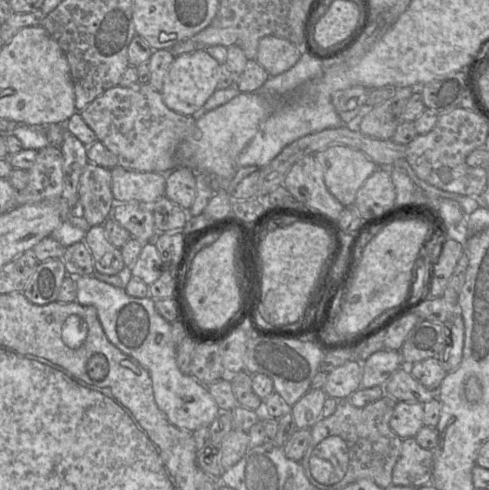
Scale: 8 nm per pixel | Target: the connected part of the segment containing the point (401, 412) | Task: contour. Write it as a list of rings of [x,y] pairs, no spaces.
[[[398,401],[390,418],[390,427],[401,439],[415,437],[424,426],[423,418],[423,403]]]

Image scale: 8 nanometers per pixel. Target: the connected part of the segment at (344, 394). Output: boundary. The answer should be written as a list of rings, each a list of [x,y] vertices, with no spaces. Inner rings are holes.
[[[348,361],[328,373],[323,390],[327,397],[348,399],[352,393],[360,389],[362,378],[362,362]]]

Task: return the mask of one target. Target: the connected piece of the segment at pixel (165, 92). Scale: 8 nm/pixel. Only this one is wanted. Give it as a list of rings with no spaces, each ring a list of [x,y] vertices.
[[[204,49],[183,53],[174,58],[164,77],[161,95],[165,105],[174,112],[197,116],[218,87],[221,64]]]

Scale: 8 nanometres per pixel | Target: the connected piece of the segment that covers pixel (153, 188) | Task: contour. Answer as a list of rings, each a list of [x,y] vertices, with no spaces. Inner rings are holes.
[[[119,165],[111,169],[112,195],[116,202],[152,205],[165,195],[166,174],[127,170]]]

